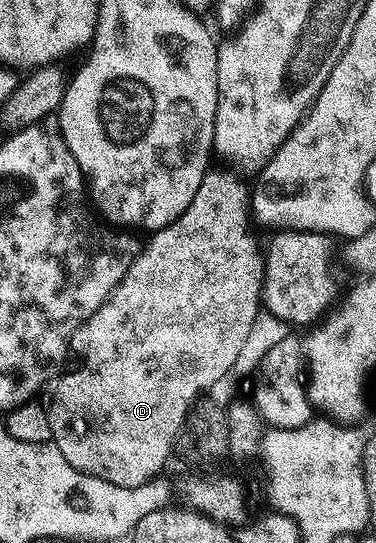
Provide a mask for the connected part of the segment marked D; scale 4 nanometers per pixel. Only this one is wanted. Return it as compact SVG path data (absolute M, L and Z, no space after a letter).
M208 171L200 183L200 191L196 191L196 199L168 227L157 230L150 241L150 246L143 248L128 275L114 289L113 295L106 300L105 305L85 321L81 328L74 333L73 340L70 341L70 348L75 354L86 353L82 357L82 369L74 369L63 372L61 376L53 382L52 390L54 394L50 397L50 405L46 409L48 422L51 423L51 442L58 448L60 455L68 459L76 471L87 473L93 477L104 479L108 483L116 483L116 487L140 487L144 483L155 480L158 473L166 465L170 453L175 452L178 433L182 430L182 425L186 421L186 415L190 411L190 406L198 400L200 394L209 389L216 379L227 376L238 365L236 355L240 352L240 347L244 344L244 339L248 336L248 331L255 322L262 300L262 282L266 279L266 262L260 252L260 245L250 238L250 225L252 226L252 214L250 212L250 198L248 189L237 181L239 178L233 174L214 173Z

